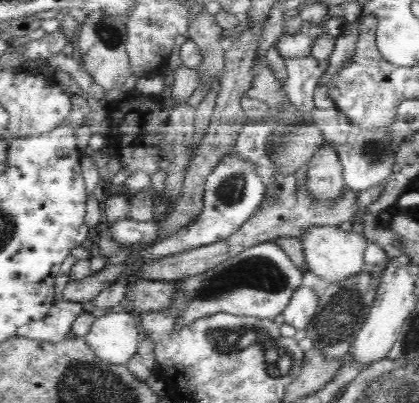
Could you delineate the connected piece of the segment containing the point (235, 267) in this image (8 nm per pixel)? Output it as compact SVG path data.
M276 243L252 245L239 255L226 258L218 265L183 281L187 306L183 309L180 325L185 326L198 318L220 312L273 319L284 311L294 291L302 286L302 278L302 271Z

